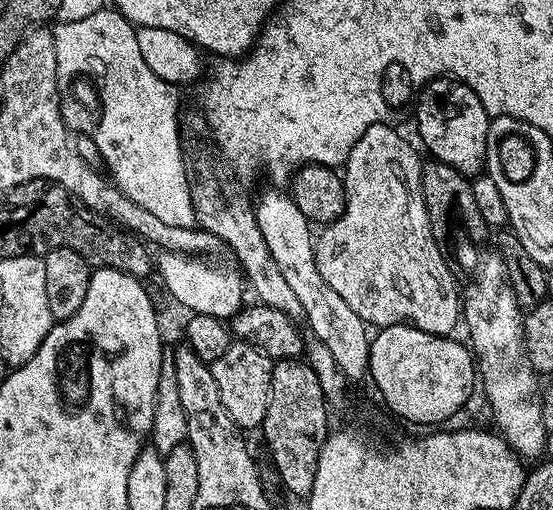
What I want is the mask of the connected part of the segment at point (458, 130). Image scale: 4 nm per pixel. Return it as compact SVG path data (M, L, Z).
M439 78L436 80L431 80L429 84L426 85L425 88L422 89L421 92L418 93L416 97L416 105L418 104L418 109L415 110L414 116L418 119L418 136L422 139L421 147L425 149L427 148L430 151L429 155L433 157L433 159L439 160L440 162L444 162L448 166L452 166L459 172L460 175L473 178L479 173L483 171L485 162L486 162L486 147L488 146L488 130L490 129L490 121L492 119L489 114L484 110L484 102L480 102L480 98L476 98L476 94L469 88L467 84L462 84L459 80L455 80L453 78Z

